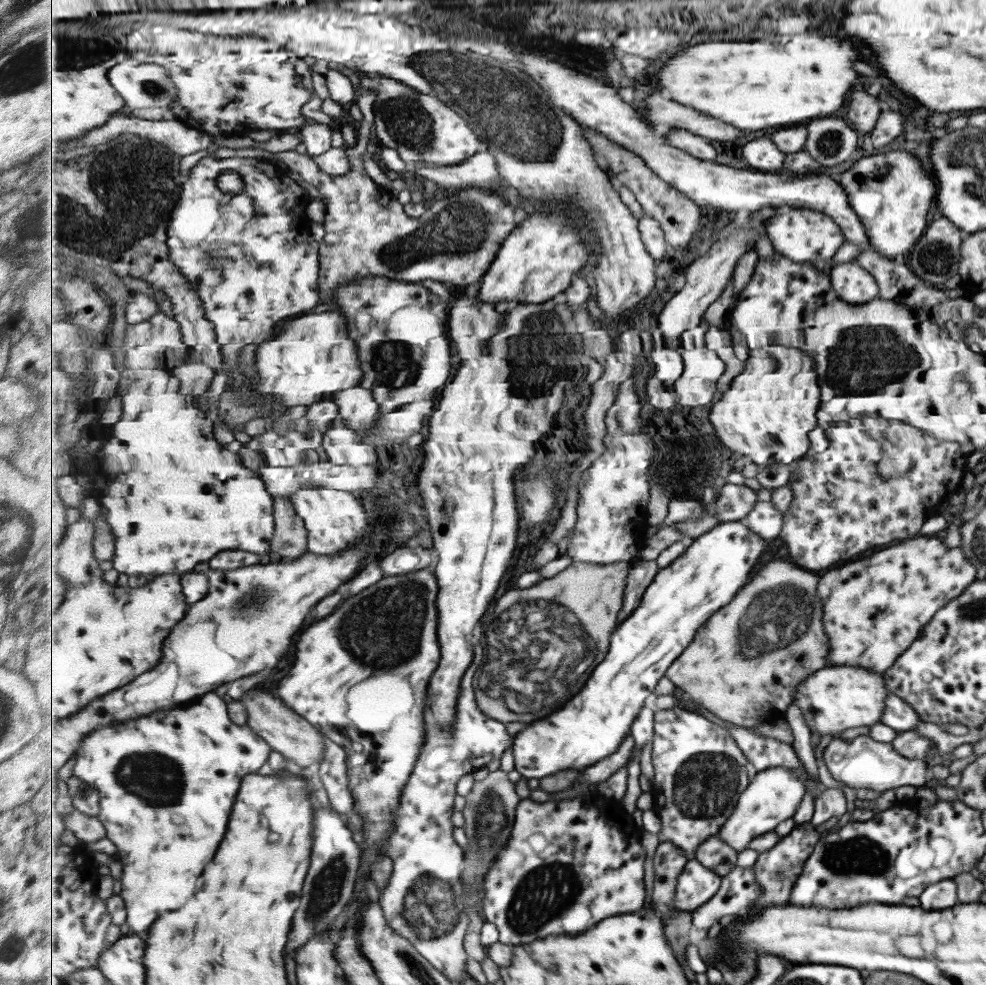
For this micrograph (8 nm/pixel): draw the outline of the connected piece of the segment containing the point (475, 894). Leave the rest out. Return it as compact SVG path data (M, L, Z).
M497 769L489 773L483 780L474 784L473 788L467 793L466 804L463 807L465 815L465 833L468 838L468 847L464 858L464 883L469 891L469 918L472 919L471 928L465 939L465 952L469 958L482 963L488 957L488 948L481 942L482 928L486 923L484 905L479 903L479 896L485 897L485 878L487 872L491 872L495 858L508 846L513 832L516 812L521 802L517 793L516 784L509 780L509 774L505 770Z

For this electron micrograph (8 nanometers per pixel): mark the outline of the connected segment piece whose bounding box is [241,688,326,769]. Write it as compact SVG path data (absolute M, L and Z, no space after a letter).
M253 689L249 692L249 696L241 698L249 711L247 726L252 727L257 734L265 738L273 751L286 757L296 769L312 769L315 762L317 764L322 762L326 752L325 736L315 726L312 726L307 719L296 714L296 711L291 710L291 708L287 708L279 698L271 696L265 690Z

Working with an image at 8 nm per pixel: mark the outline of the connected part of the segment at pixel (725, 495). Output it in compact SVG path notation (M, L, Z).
M727 483L711 507L720 523L725 523L743 521L758 502L757 491L753 488Z

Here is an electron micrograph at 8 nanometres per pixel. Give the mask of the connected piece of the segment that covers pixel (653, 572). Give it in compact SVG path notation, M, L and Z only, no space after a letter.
M656 560L632 563L627 589L625 589L623 608L619 612L619 624L639 608L647 587L656 580L659 571L660 568Z

